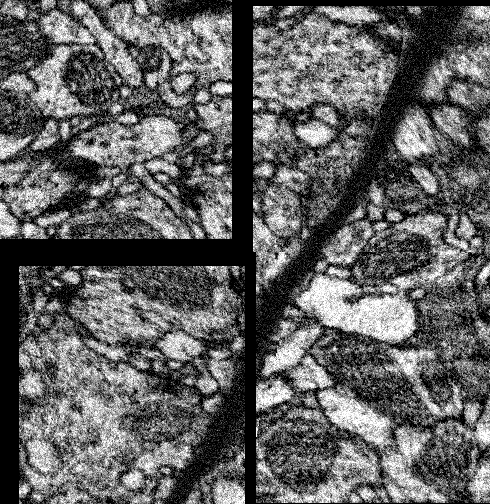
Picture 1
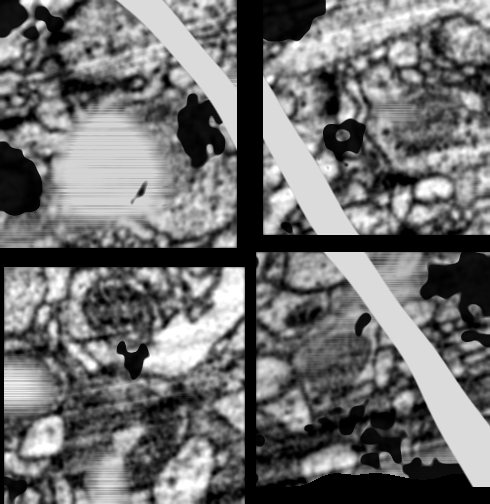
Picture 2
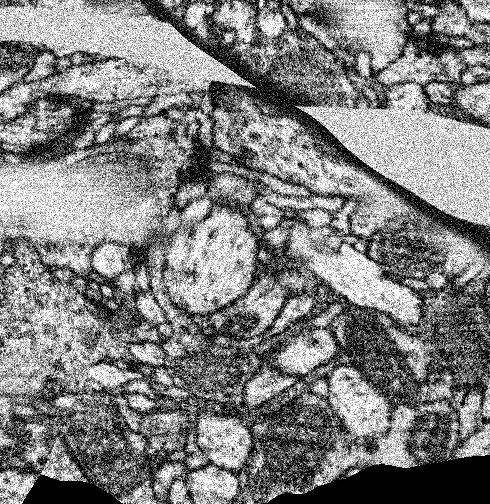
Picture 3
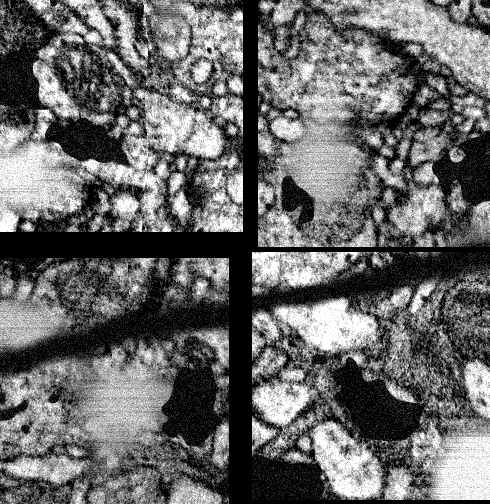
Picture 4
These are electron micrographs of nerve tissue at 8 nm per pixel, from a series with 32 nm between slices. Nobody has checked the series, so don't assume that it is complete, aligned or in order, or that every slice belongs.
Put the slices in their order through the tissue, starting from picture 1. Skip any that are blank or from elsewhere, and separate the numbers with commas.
1, 3, 4, 2

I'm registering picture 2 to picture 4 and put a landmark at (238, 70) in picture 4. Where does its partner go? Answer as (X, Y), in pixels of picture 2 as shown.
(229, 5)

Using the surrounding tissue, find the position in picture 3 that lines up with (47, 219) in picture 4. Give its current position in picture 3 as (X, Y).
(28, 148)

